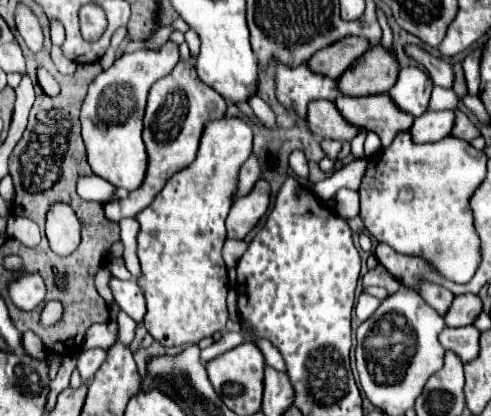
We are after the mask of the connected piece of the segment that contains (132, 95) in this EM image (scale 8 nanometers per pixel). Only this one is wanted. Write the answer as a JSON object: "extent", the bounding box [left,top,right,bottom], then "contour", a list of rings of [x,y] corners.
{"extent":[81,42,179,190],"contour":[[[167,42],[161,50],[137,50],[123,54],[113,62],[109,70],[103,70],[89,86],[89,94],[81,108],[81,126],[83,142],[87,148],[87,158],[91,170],[103,180],[111,182],[117,188],[137,190],[143,182],[147,170],[147,152],[141,140],[143,128],[143,106],[147,102],[147,92],[151,86],[167,76],[179,62],[177,44]]]}

